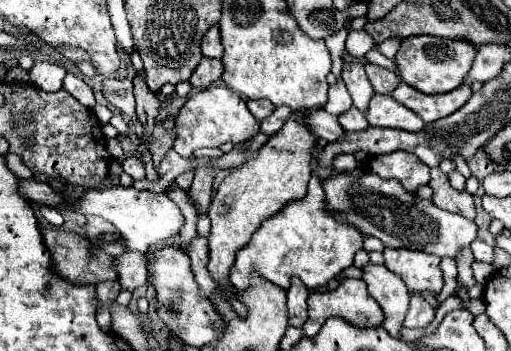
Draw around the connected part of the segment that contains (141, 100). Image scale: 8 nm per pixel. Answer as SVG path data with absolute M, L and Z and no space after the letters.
M145 73L137 75L133 79L133 87L135 87L135 101L137 101L137 117L145 127L145 135L143 135L143 143L149 143L149 133L155 127L155 117L159 113L159 99L149 91L147 83L145 83Z

